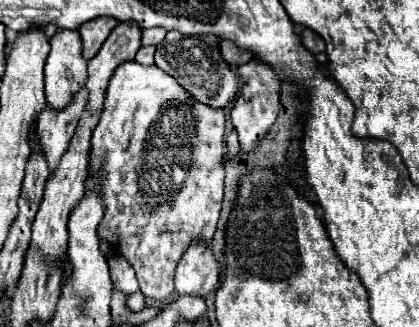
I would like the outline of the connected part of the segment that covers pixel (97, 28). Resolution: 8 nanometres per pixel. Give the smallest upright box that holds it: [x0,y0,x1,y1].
[80,17,118,61]

